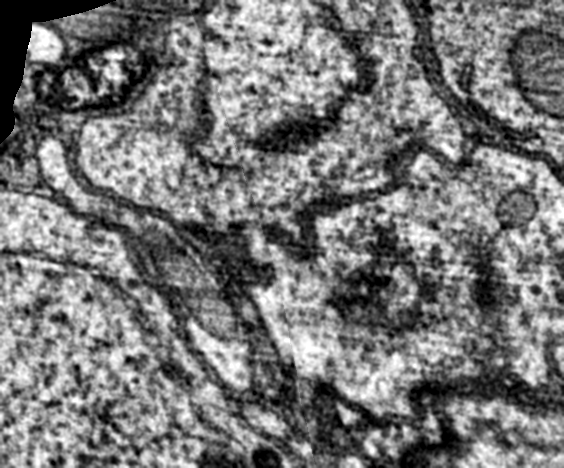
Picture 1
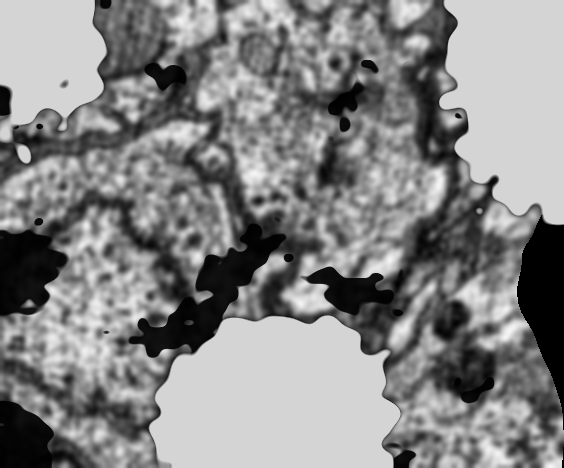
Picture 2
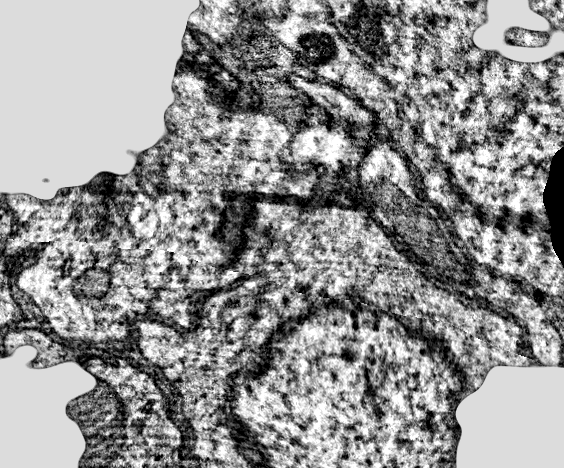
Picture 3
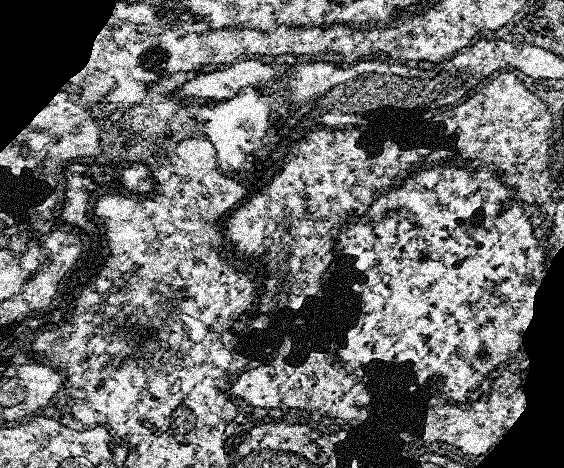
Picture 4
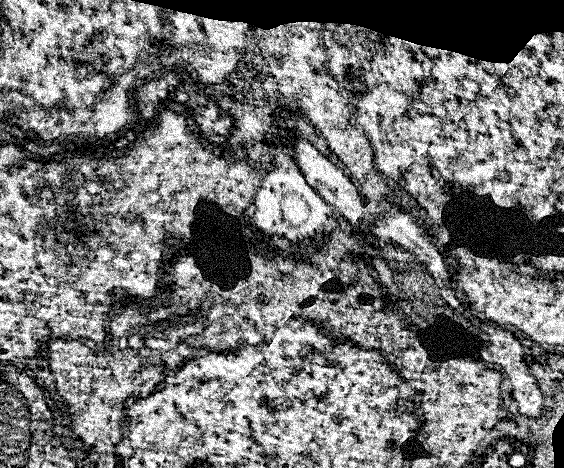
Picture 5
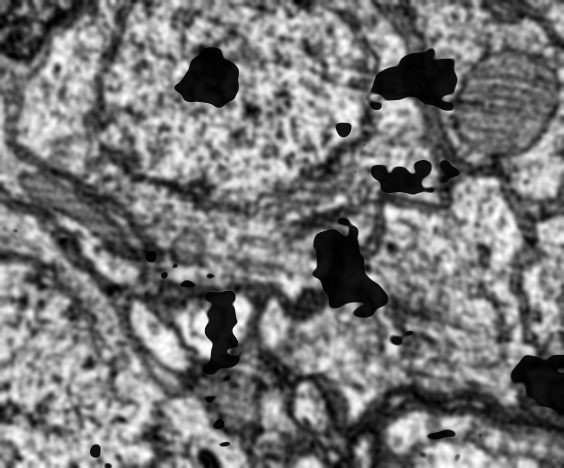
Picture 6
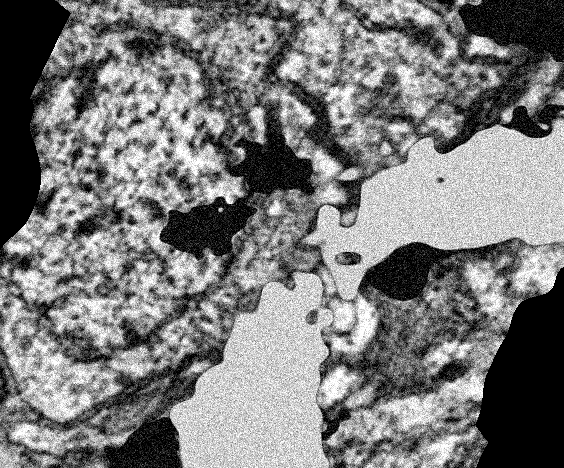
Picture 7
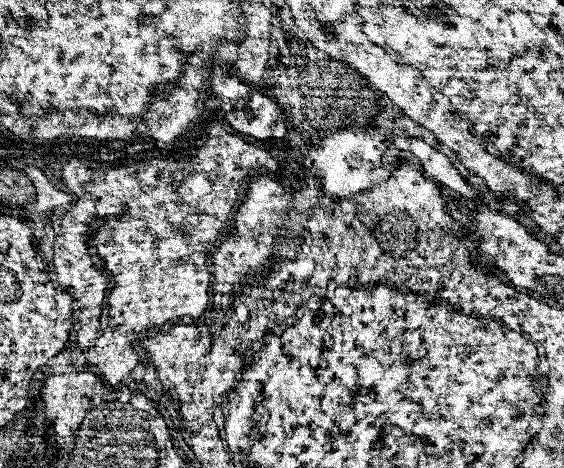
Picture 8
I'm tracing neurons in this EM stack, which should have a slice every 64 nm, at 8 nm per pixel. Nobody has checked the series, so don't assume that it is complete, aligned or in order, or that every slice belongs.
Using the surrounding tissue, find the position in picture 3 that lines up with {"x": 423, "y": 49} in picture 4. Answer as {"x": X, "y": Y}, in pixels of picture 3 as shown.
{"x": 479, "y": 244}

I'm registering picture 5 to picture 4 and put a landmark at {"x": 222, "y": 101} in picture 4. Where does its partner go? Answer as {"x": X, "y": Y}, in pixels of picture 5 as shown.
{"x": 301, "y": 171}

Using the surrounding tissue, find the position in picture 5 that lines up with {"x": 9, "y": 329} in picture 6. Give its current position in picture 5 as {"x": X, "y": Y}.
{"x": 528, "y": 172}

